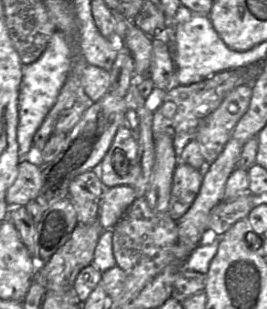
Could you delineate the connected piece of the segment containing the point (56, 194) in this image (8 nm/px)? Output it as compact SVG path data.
M113 90L100 100L88 103L81 119L67 134L63 149L51 162L42 165L43 184L39 198L45 206L68 198L70 183L77 176L90 170L98 170L118 129L128 119L129 110L127 95L119 96Z

